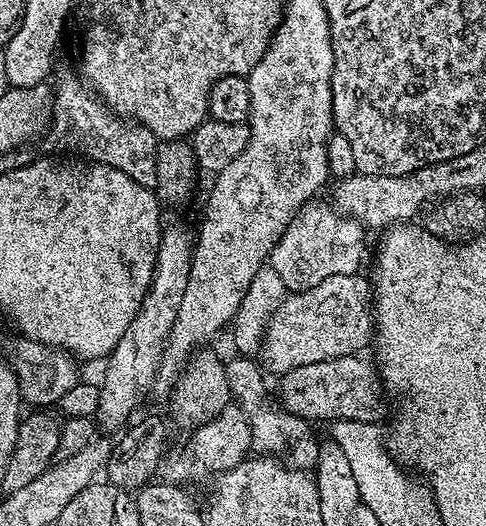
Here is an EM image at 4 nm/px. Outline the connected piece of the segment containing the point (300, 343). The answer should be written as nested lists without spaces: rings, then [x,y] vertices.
[[[333,274],[312,288],[284,295],[275,312],[267,319],[261,345],[262,363],[275,374],[282,374],[301,364],[354,356],[373,340],[373,289],[363,274]]]

